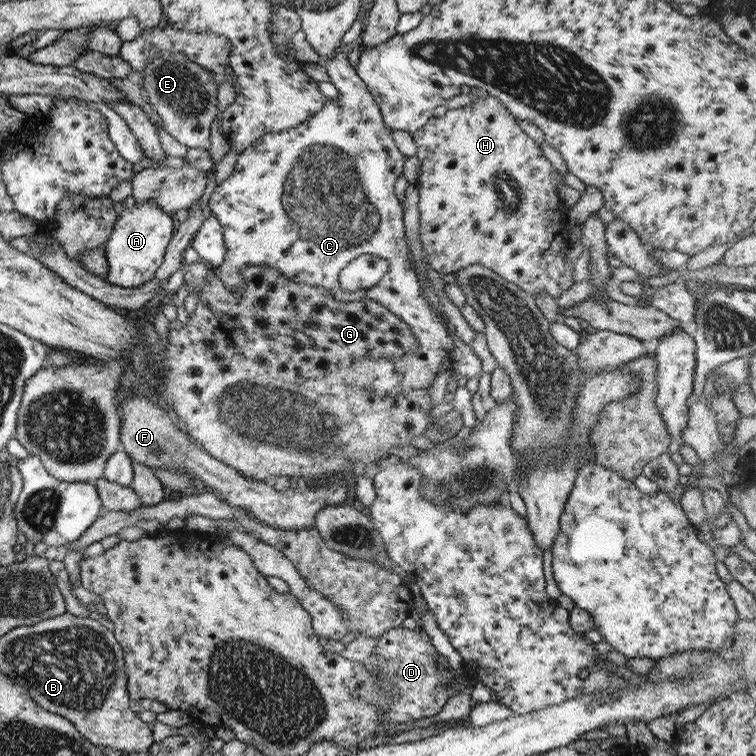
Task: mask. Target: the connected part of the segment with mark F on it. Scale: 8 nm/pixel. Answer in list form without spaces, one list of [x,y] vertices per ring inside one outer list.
[[[117,392],[118,412],[120,413],[119,440],[120,449],[132,460],[148,467],[161,468],[175,472],[193,474],[204,486],[215,493],[225,504],[239,506],[255,521],[279,531],[291,531],[295,528],[313,527],[315,513],[322,508],[343,504],[347,495],[345,482],[338,481],[320,488],[306,488],[300,484],[297,490],[275,491],[272,483],[251,480],[241,476],[230,466],[209,456],[189,436],[183,434],[167,416],[165,410],[149,401],[140,392]]]

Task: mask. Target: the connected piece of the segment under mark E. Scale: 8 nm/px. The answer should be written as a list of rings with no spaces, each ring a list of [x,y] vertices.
[[[155,53],[139,75],[140,92],[161,119],[167,134],[188,149],[209,150],[209,128],[217,114],[217,85],[211,73],[179,53]]]

